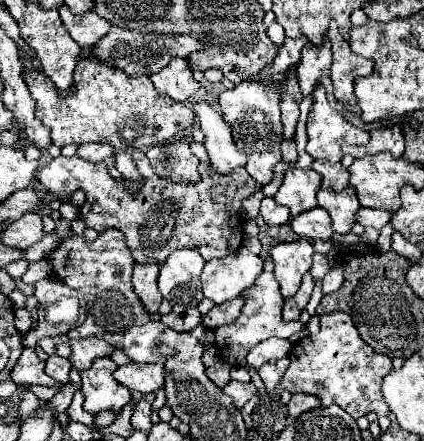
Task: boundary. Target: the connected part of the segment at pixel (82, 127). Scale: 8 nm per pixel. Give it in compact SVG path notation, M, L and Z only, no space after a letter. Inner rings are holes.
M86 47L78 59L76 87L70 95L62 95L34 61L26 59L24 63L24 81L36 101L36 117L50 129L54 145L108 143L128 153L134 149L146 151L152 145L168 143L194 125L194 111L184 103L168 99L168 95L160 95L148 77L124 75L124 71L116 71L116 67L108 67L104 61L86 55L92 55L92 47Z

